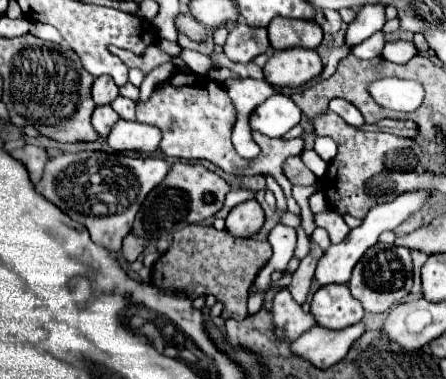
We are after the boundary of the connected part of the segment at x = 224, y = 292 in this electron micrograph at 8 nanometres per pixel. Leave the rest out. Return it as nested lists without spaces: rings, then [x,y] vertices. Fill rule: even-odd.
[[[189,225],[173,235],[173,245],[163,253],[153,265],[153,285],[159,289],[183,291],[189,297],[193,295],[215,295],[217,301],[225,303],[225,319],[245,319],[247,317],[247,295],[257,277],[257,273],[271,259],[273,249],[269,241],[257,239],[235,239],[227,231],[217,231],[213,225]]]

